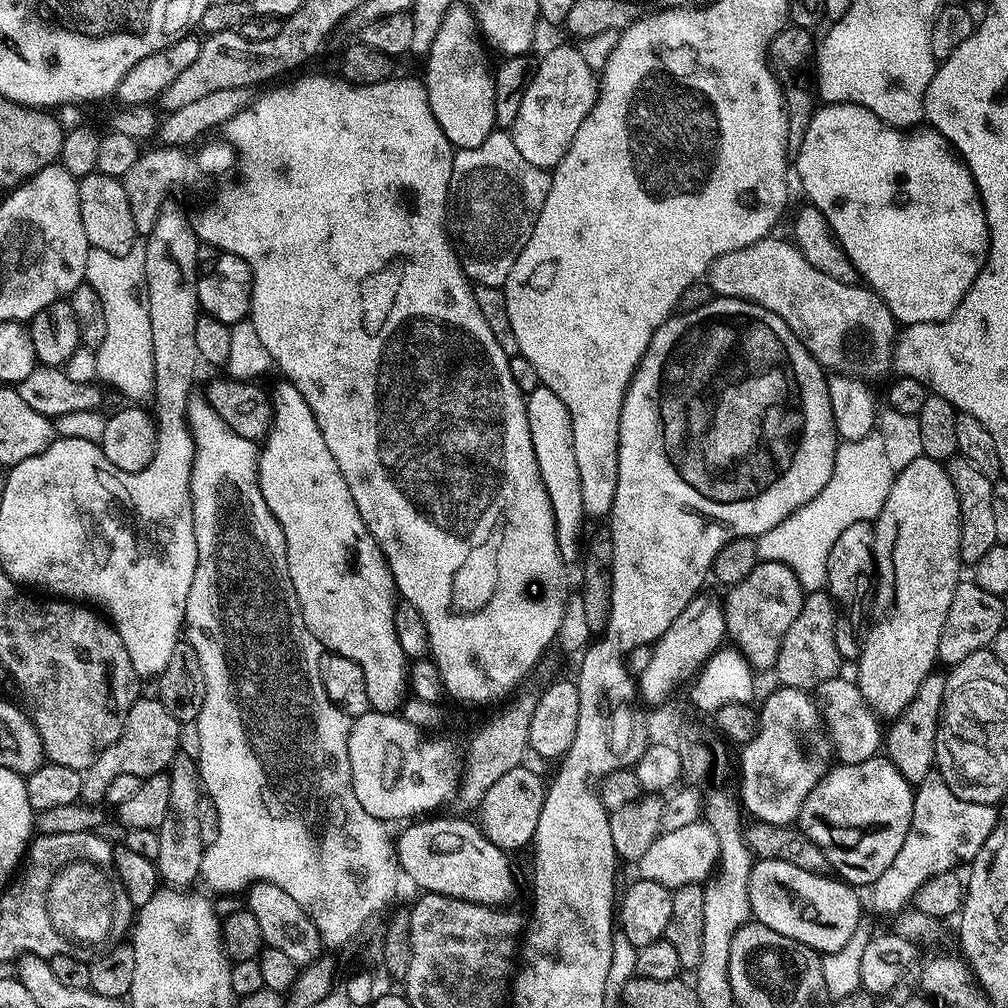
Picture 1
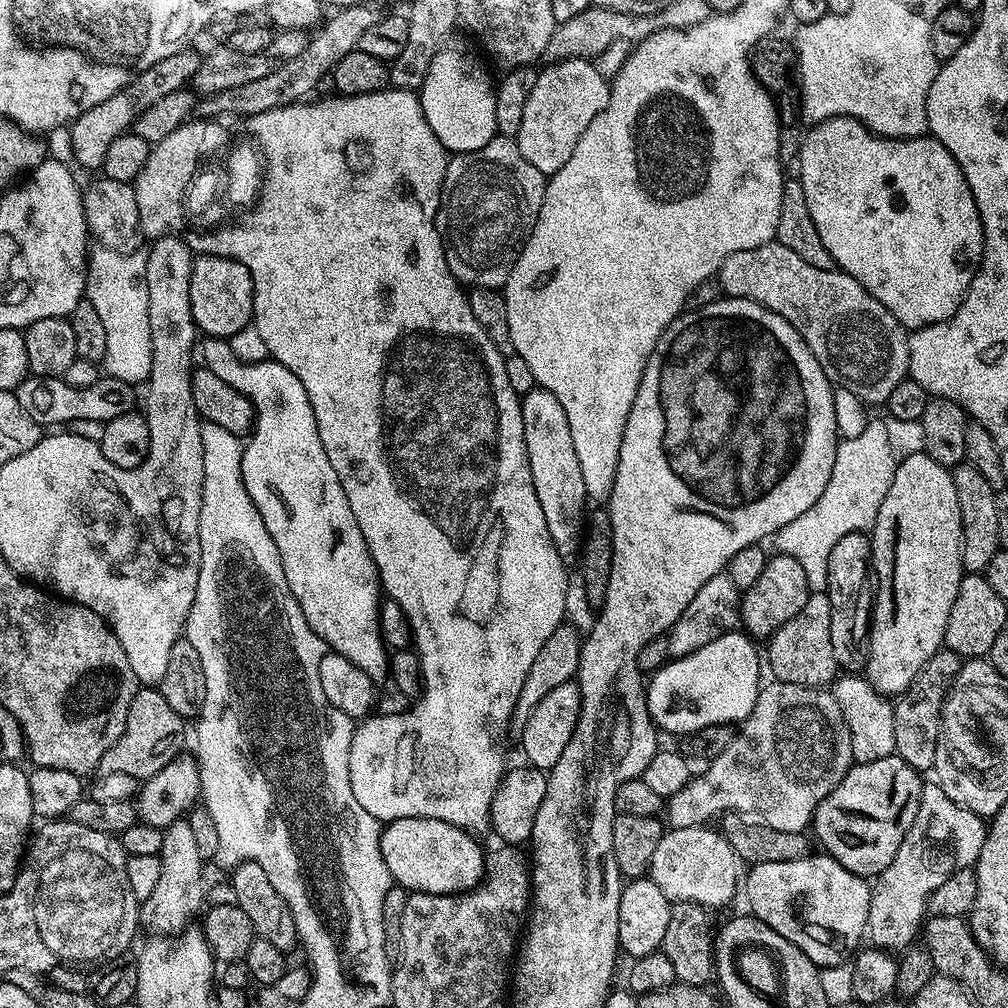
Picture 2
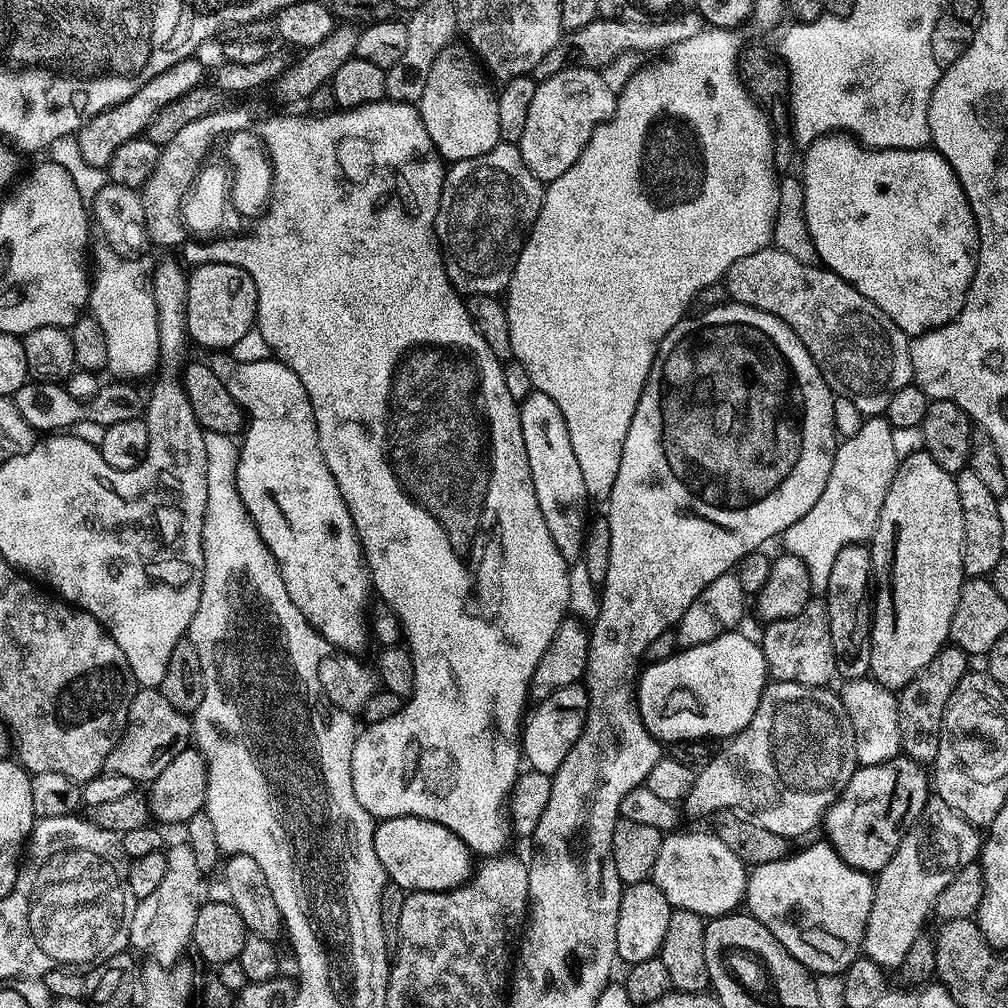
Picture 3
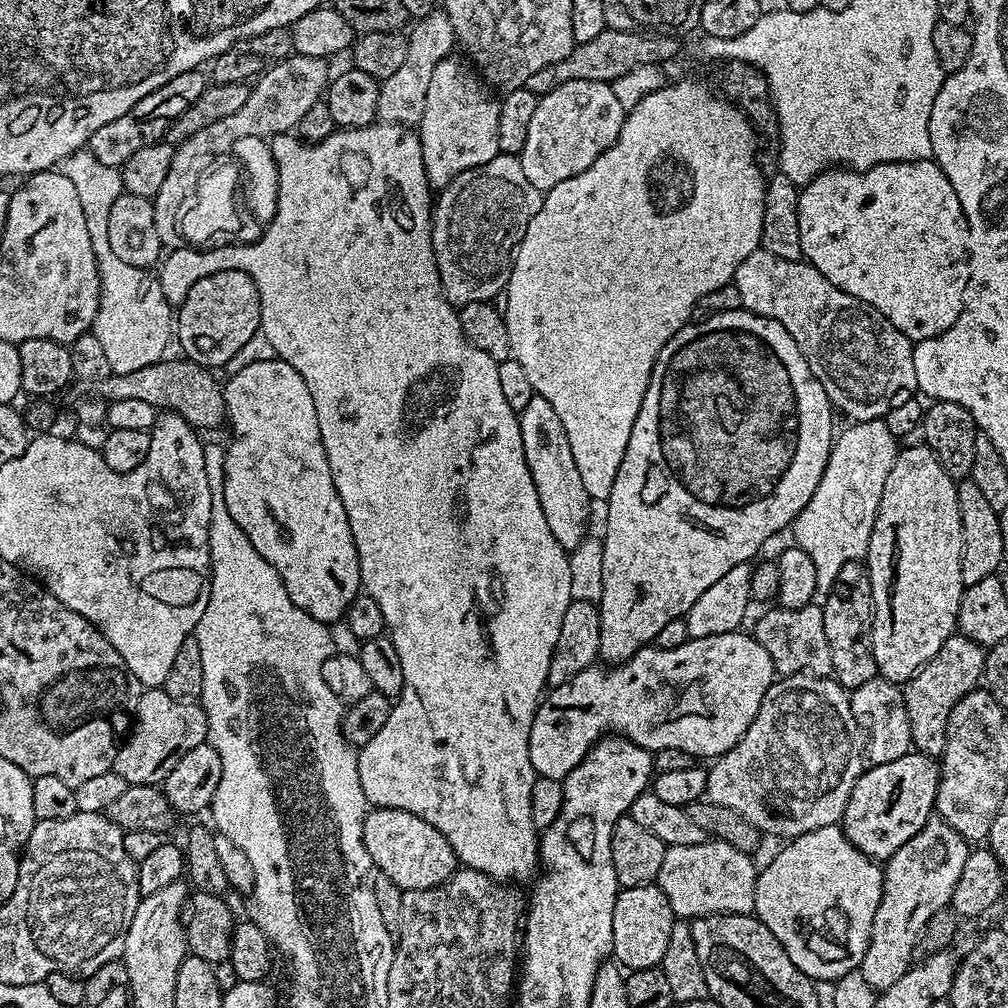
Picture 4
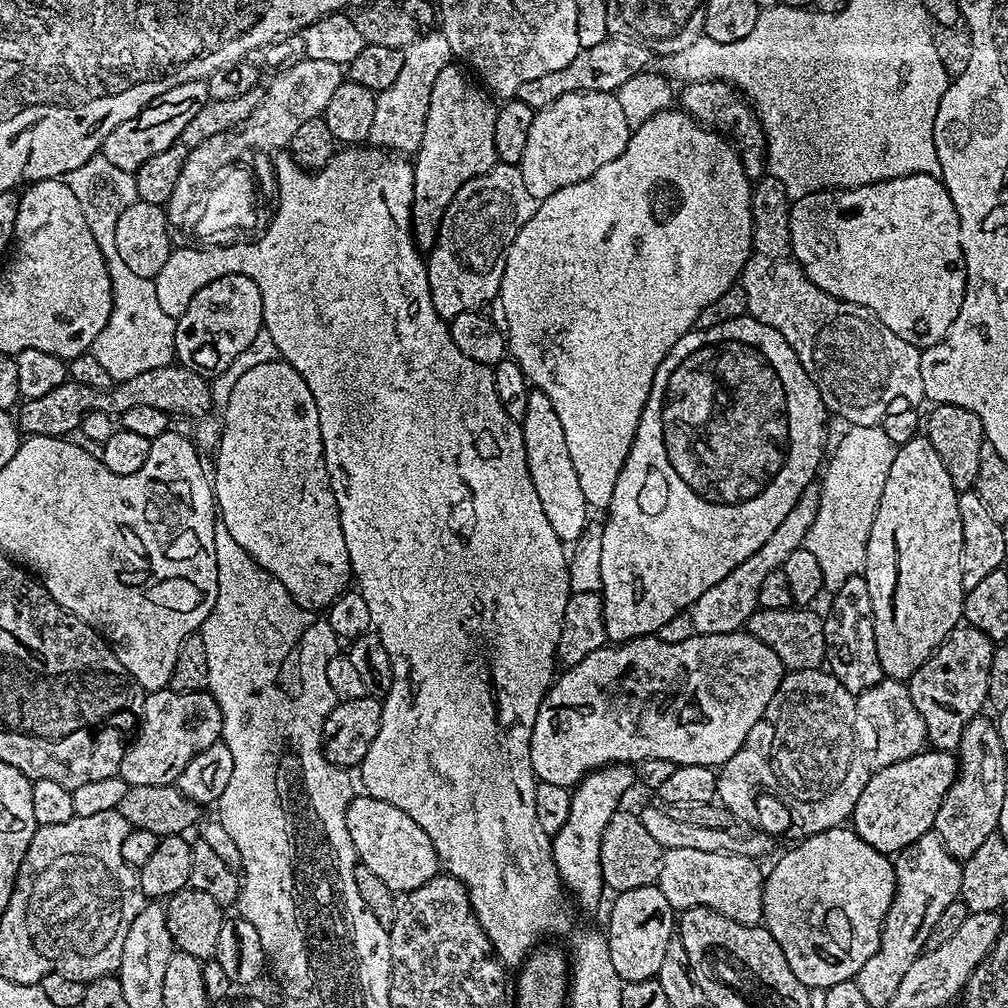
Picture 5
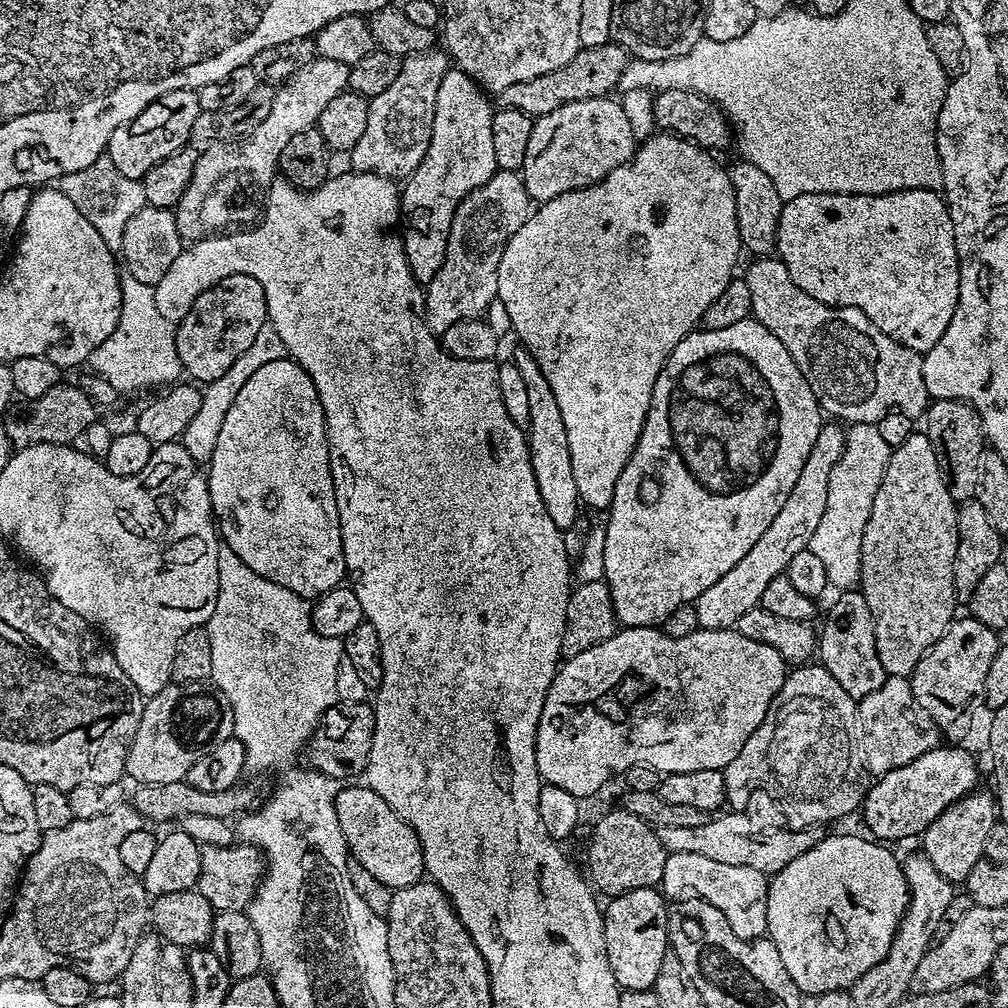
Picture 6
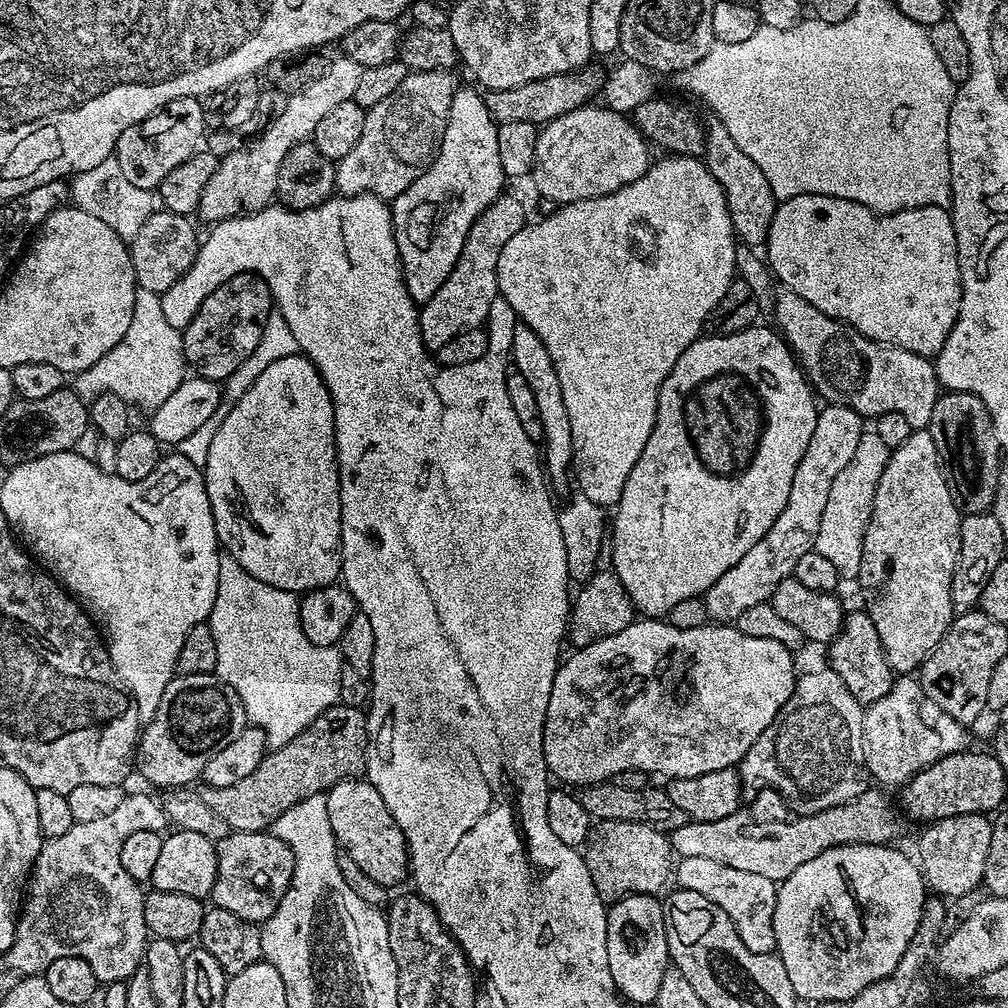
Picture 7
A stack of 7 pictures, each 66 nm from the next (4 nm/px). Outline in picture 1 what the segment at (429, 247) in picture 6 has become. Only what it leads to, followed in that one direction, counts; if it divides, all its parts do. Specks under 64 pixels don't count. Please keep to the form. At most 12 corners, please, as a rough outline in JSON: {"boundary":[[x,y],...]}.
{"boundary":[[453,3],[422,75],[456,150],[496,128],[496,78],[467,3]]}

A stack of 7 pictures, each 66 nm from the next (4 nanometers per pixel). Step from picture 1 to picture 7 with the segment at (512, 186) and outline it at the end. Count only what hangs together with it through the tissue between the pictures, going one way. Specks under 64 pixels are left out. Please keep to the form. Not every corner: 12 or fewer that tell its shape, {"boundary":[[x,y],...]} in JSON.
{"boundary":[[497,196],[466,234],[450,278],[419,309],[425,348],[481,327],[498,257],[526,223]]}

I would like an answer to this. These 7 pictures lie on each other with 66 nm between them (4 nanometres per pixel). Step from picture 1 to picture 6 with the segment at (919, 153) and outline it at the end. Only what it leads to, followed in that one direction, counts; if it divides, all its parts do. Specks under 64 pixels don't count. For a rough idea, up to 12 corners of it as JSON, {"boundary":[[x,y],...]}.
{"boundary":[[939,191],[784,201],[778,259],[921,354],[958,306]]}

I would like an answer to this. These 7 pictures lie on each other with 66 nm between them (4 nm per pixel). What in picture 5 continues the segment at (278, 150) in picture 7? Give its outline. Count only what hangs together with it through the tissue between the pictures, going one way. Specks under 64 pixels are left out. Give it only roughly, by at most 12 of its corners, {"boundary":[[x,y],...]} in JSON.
{"boundary":[[305,58],[281,68],[242,130],[188,149],[166,205],[185,243],[185,209],[213,169],[242,150],[287,149],[323,117],[342,68]]}

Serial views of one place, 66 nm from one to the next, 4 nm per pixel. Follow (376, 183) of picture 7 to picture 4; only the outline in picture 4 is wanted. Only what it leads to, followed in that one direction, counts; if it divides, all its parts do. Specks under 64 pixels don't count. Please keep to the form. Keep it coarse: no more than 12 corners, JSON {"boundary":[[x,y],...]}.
{"boundary":[[443,10],[415,21],[376,115],[419,125],[438,62],[457,47]]}

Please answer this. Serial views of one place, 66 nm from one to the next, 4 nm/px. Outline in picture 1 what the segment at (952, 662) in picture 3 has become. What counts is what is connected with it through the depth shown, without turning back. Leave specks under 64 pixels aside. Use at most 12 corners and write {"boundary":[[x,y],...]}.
{"boundary":[[929,672],[886,728],[915,786],[933,775],[945,673]]}

